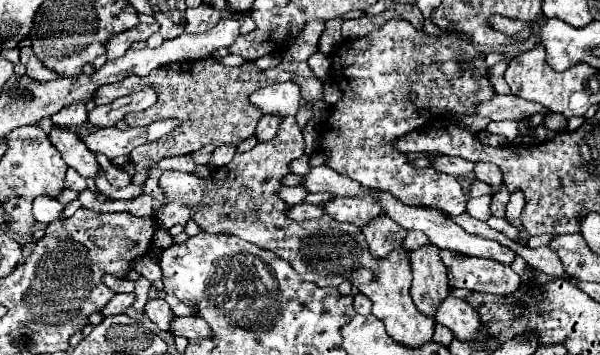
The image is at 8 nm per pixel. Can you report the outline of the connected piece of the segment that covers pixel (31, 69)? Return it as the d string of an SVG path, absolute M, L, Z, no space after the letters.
M22 47L20 49L20 61L26 65L26 75L38 81L52 81L58 75L52 75L52 71L46 71L46 67L32 55L30 47Z

